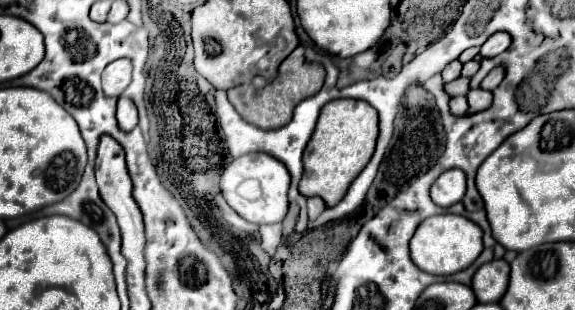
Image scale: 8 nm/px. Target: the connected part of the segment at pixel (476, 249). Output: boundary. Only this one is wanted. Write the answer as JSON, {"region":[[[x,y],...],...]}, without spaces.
{"region":[[[449,213],[435,215],[435,217],[425,219],[417,227],[417,231],[409,243],[411,259],[421,271],[427,271],[431,275],[453,275],[457,271],[467,269],[479,257],[479,253],[483,251],[481,237],[483,237],[481,227],[475,225],[473,221],[469,221],[467,217],[449,215]]]}

